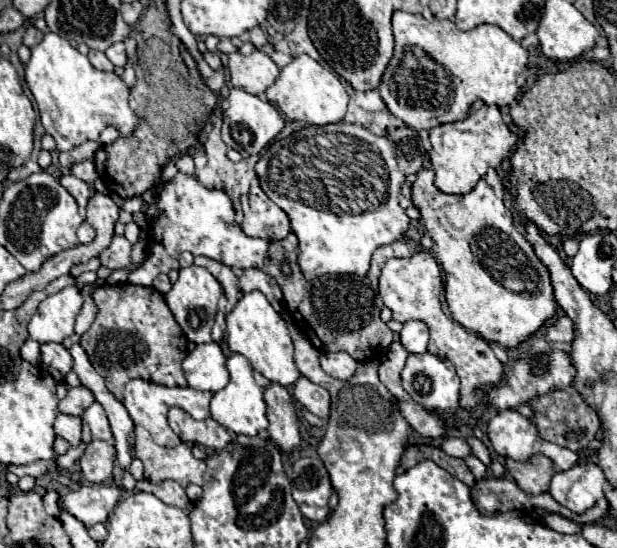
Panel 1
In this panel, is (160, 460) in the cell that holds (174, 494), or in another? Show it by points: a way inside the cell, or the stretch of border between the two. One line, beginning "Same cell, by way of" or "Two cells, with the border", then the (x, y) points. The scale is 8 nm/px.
Two cells, with the border (144, 479), (152, 484), (161, 484), (164, 480), (173, 480), (185, 489)

